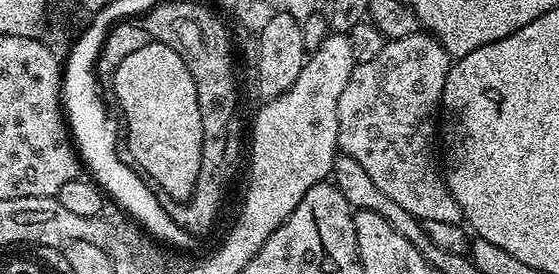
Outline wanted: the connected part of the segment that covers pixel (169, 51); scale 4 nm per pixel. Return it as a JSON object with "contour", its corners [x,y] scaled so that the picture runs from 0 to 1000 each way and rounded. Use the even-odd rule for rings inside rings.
{"contour":[[[265,146],[259,172],[229,201],[216,245],[209,245],[202,350],[213,365],[213,398],[227,453],[233,584],[275,664],[293,723],[308,719],[313,741],[335,737],[352,668],[352,624],[360,624],[363,496],[360,405],[349,394],[352,318],[324,201],[309,172]]]}

